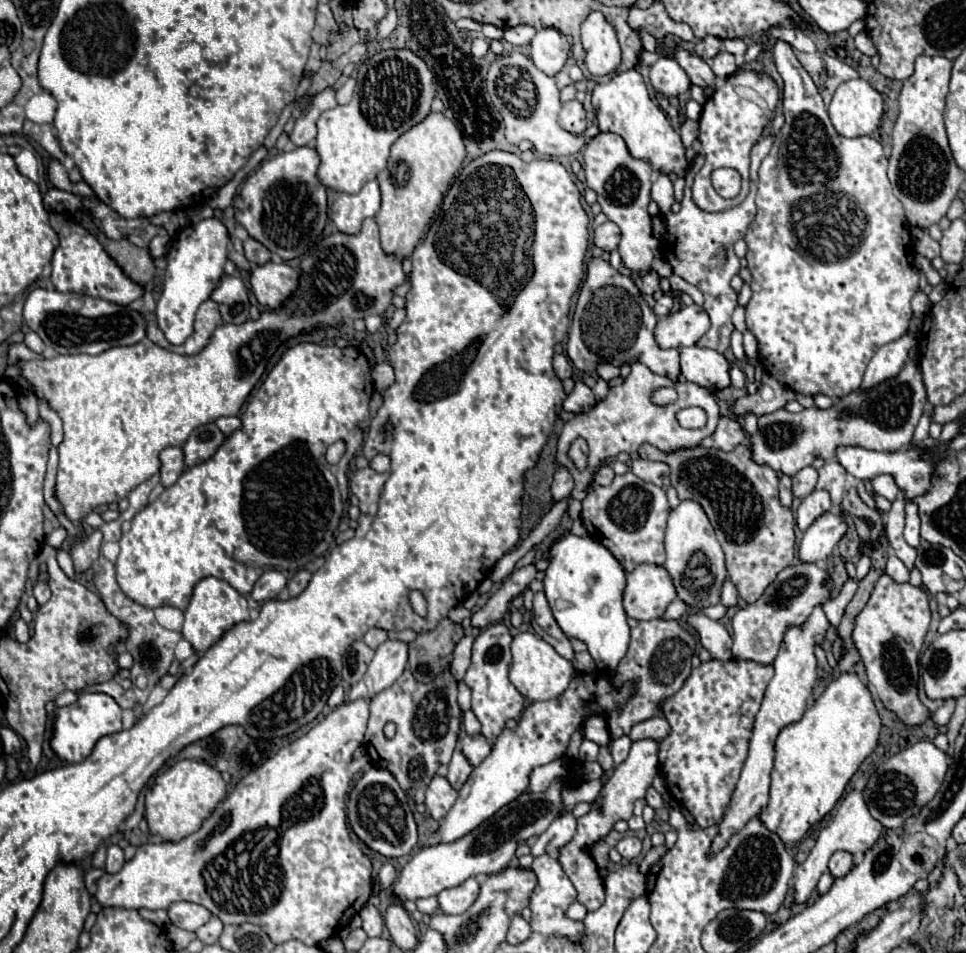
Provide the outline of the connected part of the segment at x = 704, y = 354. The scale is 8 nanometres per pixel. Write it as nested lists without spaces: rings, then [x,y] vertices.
[[[697,345],[679,349],[679,353],[681,375],[687,381],[697,383],[701,387],[709,387],[711,391],[729,387],[729,363],[721,353]]]

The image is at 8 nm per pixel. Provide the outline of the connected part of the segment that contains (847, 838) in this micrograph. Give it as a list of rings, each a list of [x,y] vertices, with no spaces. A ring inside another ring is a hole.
[[[849,791],[837,809],[837,815],[833,817],[833,821],[819,833],[815,847],[811,849],[807,861],[803,865],[795,867],[793,873],[794,903],[805,903],[816,889],[817,883],[821,875],[828,871],[828,863],[832,854],[836,851],[849,851],[851,855],[857,853],[865,853],[867,849],[871,849],[875,845],[875,841],[879,841],[879,837],[883,835],[885,827],[879,825],[879,821],[875,821],[867,809],[867,803],[863,799],[863,791]]]

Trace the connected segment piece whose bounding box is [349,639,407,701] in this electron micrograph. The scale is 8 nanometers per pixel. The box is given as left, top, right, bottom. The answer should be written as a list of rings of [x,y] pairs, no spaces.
[[[387,639],[375,649],[375,657],[369,663],[365,677],[351,687],[349,699],[373,699],[383,689],[391,687],[403,673],[407,665],[407,645],[403,641]]]

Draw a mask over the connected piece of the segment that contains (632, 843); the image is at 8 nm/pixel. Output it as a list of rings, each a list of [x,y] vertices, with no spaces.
[[[623,837],[617,843],[617,851],[621,853],[623,859],[631,861],[631,859],[635,859],[641,853],[641,841],[637,837]]]

